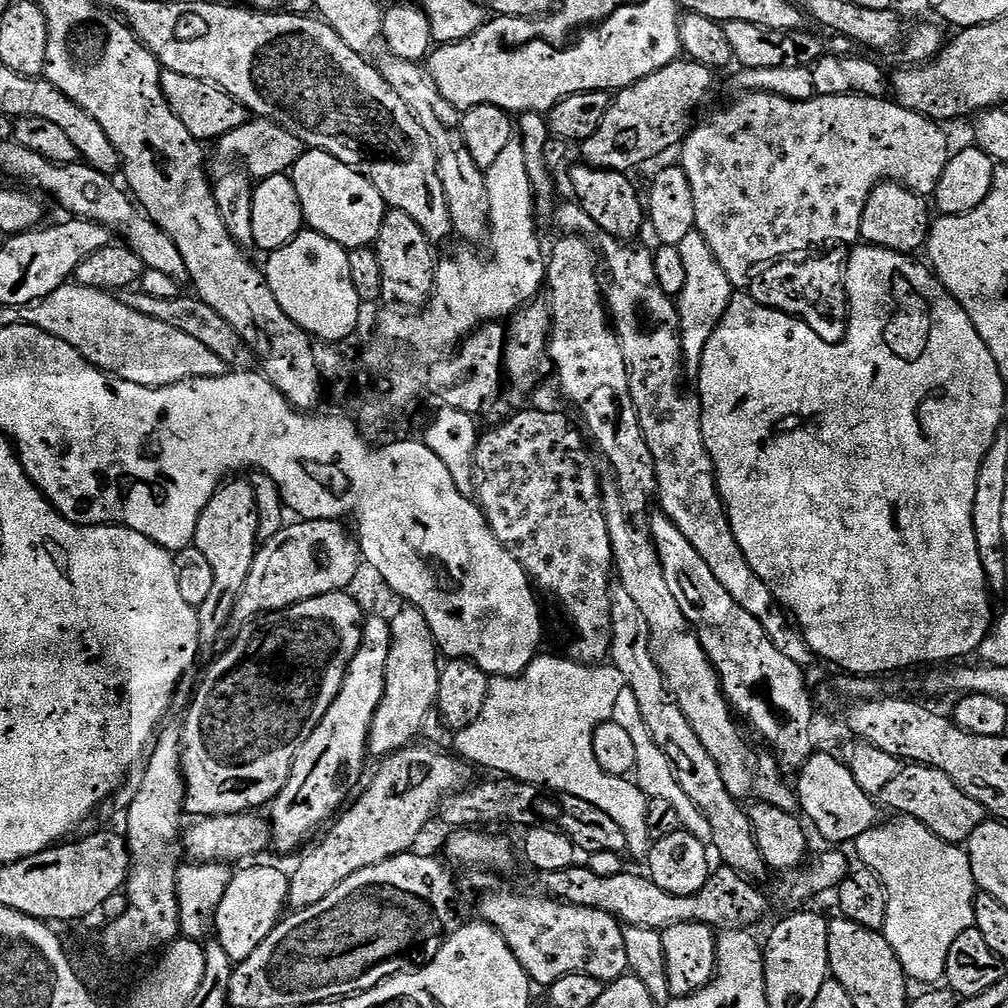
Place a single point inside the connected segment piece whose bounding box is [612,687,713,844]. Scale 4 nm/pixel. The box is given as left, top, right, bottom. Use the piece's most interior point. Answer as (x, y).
(653, 774)

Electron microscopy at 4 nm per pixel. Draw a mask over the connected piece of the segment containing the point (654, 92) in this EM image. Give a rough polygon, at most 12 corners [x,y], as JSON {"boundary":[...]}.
{"boundary":[[677,58],[612,96],[580,145],[631,173],[675,149],[713,69]]}

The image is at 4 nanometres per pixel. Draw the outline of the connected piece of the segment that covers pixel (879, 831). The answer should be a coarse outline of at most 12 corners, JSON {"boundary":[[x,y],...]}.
{"boundary":[[909,816],[854,841],[909,981],[974,925],[970,858]]}

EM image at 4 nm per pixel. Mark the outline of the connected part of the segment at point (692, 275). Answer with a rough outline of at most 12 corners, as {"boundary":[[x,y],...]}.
{"boundary":[[700,233],[678,245],[684,360],[699,365],[734,289]]}

